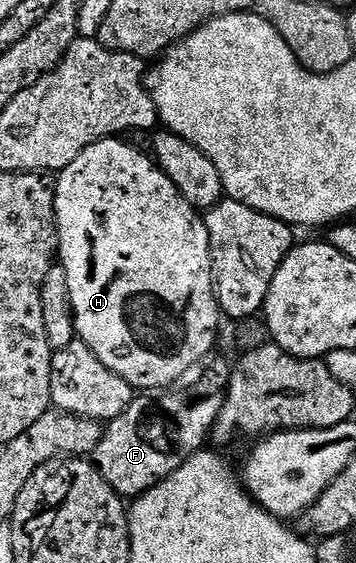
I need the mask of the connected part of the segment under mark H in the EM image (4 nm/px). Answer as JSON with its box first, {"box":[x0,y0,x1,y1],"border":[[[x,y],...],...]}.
{"box":[53,139,223,391],"border":[[[125,139],[100,141],[87,147],[66,169],[55,177],[53,206],[57,220],[57,251],[63,271],[67,271],[67,287],[73,304],[73,318],[77,336],[95,355],[103,367],[111,367],[115,375],[127,379],[127,383],[137,391],[165,391],[176,386],[177,381],[192,365],[200,366],[214,352],[213,344],[217,341],[217,328],[223,322],[221,308],[217,305],[217,292],[213,289],[213,264],[211,263],[211,243],[205,226],[204,216],[167,179],[148,152],[137,149]]]}

